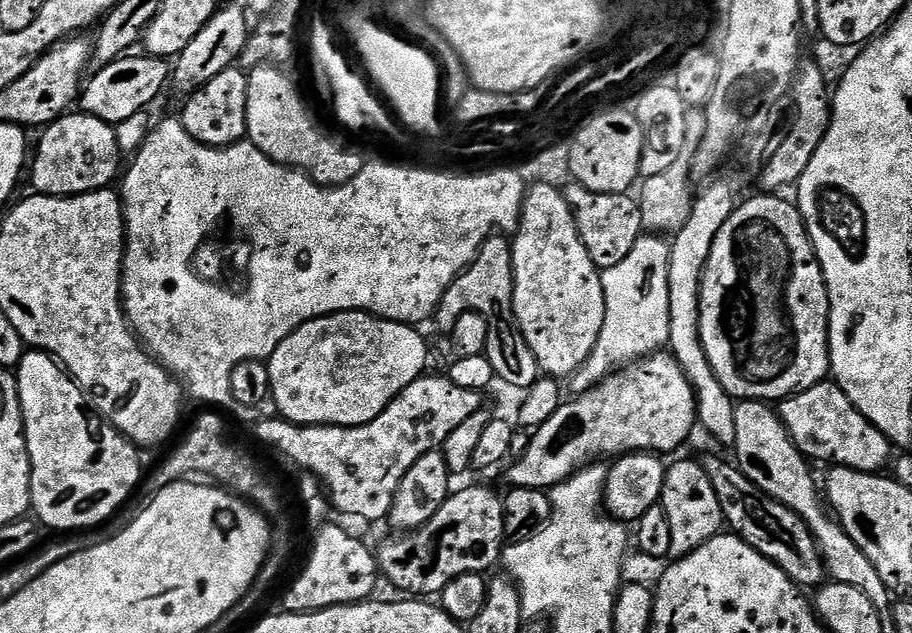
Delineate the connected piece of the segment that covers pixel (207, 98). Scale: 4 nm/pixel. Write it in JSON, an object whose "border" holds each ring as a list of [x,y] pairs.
{"border":[[[233,66],[222,70],[222,74],[210,78],[210,82],[197,88],[185,99],[188,101],[184,104],[184,113],[179,113],[178,119],[186,126],[186,130],[194,139],[211,148],[225,148],[231,144],[241,143],[248,134],[246,126],[247,89],[248,77],[243,67]]]}

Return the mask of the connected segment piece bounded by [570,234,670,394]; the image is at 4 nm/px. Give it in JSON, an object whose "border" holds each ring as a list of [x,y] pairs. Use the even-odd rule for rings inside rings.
{"border":[[[641,235],[639,242],[618,262],[618,266],[603,269],[600,281],[606,298],[606,318],[602,334],[590,358],[570,378],[573,393],[589,392],[600,381],[611,376],[621,366],[631,364],[641,356],[659,352],[668,343],[670,334],[670,290],[668,263],[670,244],[660,236]]]}

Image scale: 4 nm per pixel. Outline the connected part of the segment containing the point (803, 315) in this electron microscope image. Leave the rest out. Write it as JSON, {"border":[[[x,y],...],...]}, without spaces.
{"border":[[[760,194],[752,196],[748,201],[737,203],[736,209],[726,218],[722,230],[718,230],[718,238],[714,238],[714,246],[710,250],[710,258],[706,262],[706,270],[702,278],[700,291],[700,333],[702,346],[706,346],[706,358],[710,358],[710,366],[714,366],[714,374],[718,374],[718,382],[737,401],[762,400],[779,402],[785,396],[794,396],[798,392],[810,390],[816,384],[825,383],[829,379],[832,366],[832,355],[828,349],[828,319],[830,318],[830,302],[828,287],[824,281],[824,271],[816,257],[812,239],[808,236],[808,227],[800,216],[800,210],[791,199],[783,200],[780,194]]]}

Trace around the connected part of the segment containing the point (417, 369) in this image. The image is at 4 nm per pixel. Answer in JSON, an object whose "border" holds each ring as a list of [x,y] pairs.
{"border":[[[331,312],[329,316],[319,316],[312,321],[306,321],[304,325],[298,326],[289,337],[286,337],[278,345],[272,355],[267,358],[268,373],[270,374],[270,386],[272,394],[271,403],[276,403],[276,408],[283,419],[288,420],[291,424],[303,424],[305,426],[327,426],[329,428],[357,428],[363,424],[374,422],[406,386],[410,386],[421,376],[425,375],[428,364],[428,344],[424,341],[424,336],[420,333],[419,327],[411,324],[399,324],[396,320],[381,320],[379,316],[371,316],[369,312]]]}

